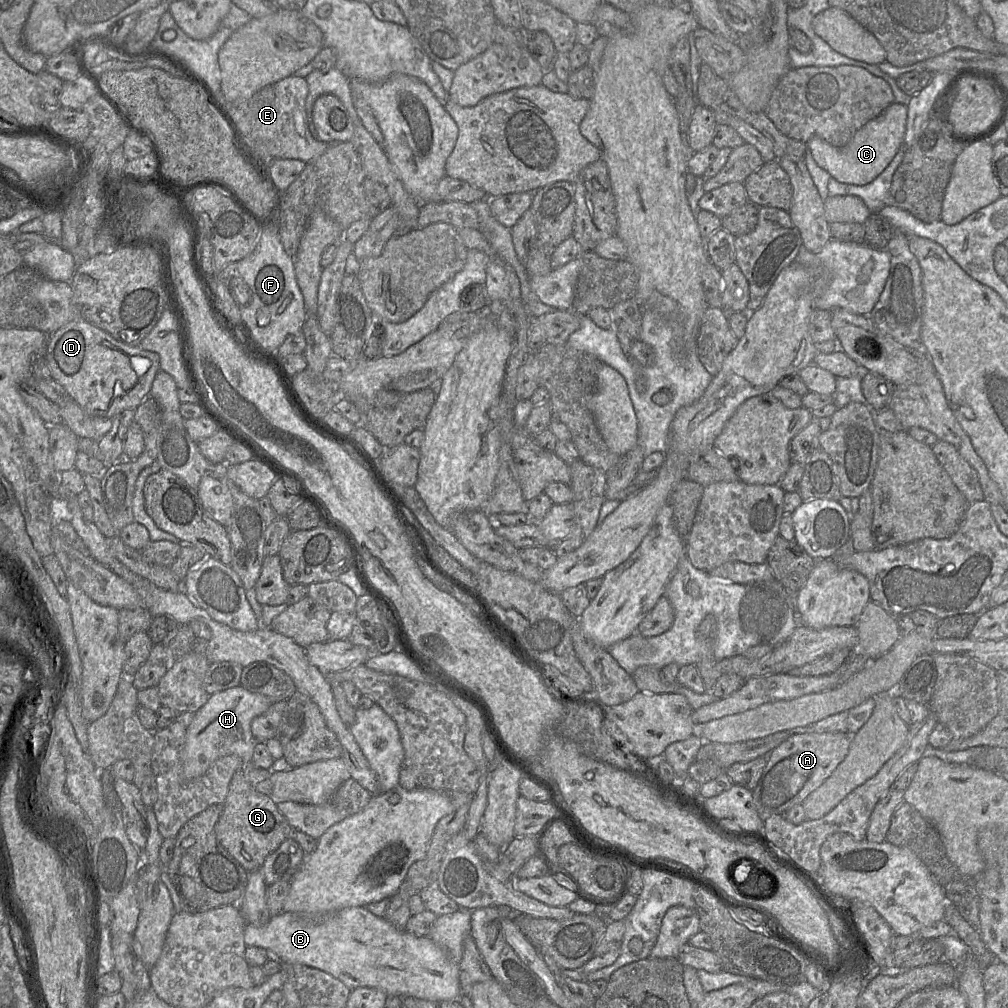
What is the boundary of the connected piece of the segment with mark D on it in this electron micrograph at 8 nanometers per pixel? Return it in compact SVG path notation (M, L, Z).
M75 319L48 335L44 358L50 369L51 378L59 383L91 418L112 419L125 410L135 410L150 397L152 383L160 370L160 357L157 353L118 341L106 331L82 319Z

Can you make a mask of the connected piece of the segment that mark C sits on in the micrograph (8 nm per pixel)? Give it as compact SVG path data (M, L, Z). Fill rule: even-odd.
M893 102L877 117L858 129L845 146L835 147L814 136L806 143L807 148L817 165L826 170L832 178L845 184L866 185L883 172L903 146L907 111L907 105Z

